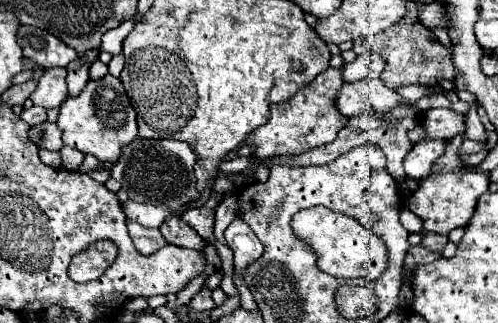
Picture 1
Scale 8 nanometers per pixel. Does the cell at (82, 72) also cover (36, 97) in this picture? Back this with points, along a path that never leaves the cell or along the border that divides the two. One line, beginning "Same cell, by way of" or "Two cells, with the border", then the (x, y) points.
Two cells, with the border (67, 68), (68, 75), (66, 80), (68, 85), (68, 97)

